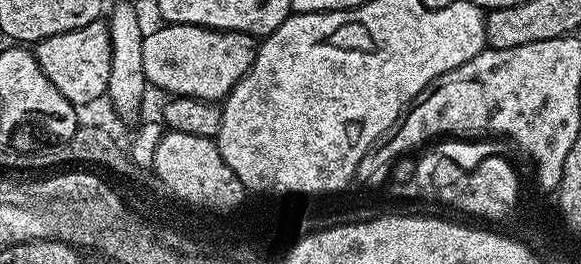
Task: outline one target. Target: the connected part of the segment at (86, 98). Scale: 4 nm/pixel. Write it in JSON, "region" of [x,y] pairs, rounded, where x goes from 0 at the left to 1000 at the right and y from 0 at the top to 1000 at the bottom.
{"region":[[[169,72],[136,102],[129,117],[108,117],[108,133],[88,133],[62,159],[60,197],[74,284],[102,330],[105,356],[134,405],[153,398],[158,383],[179,371],[188,348],[191,284],[191,163],[188,102],[179,76]]]}

